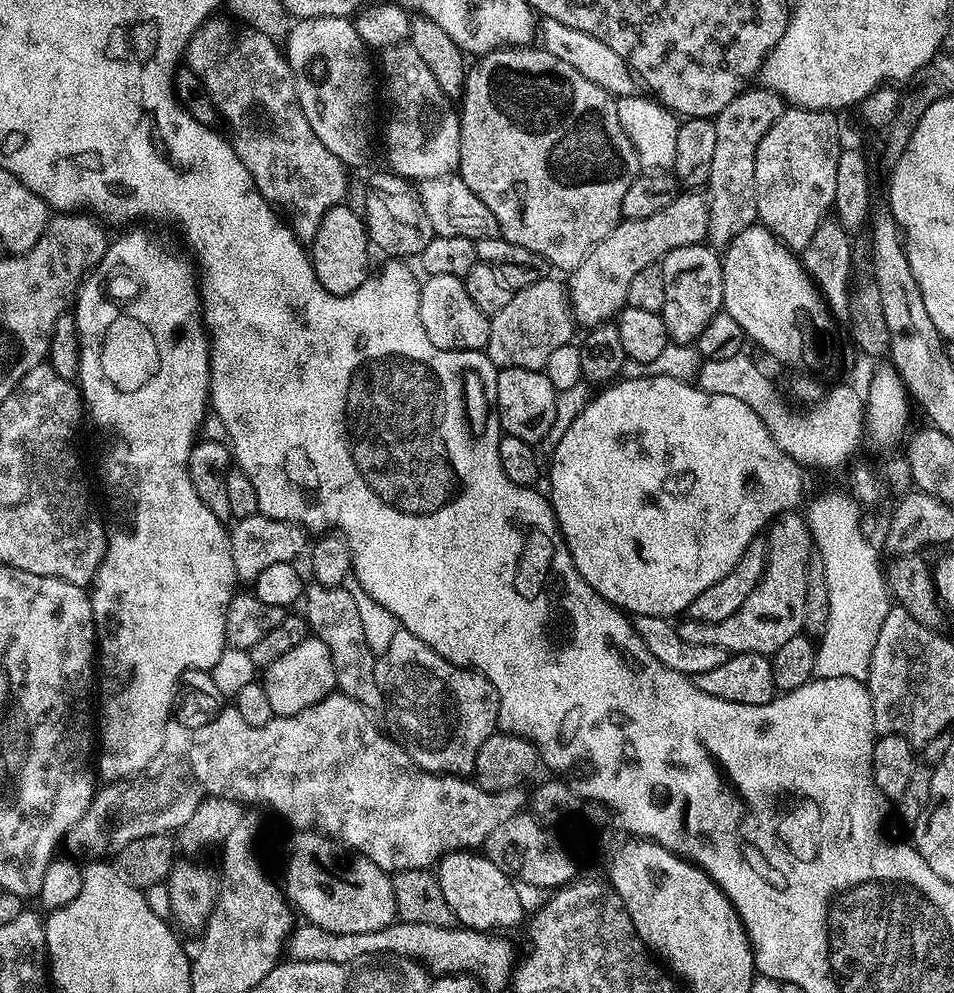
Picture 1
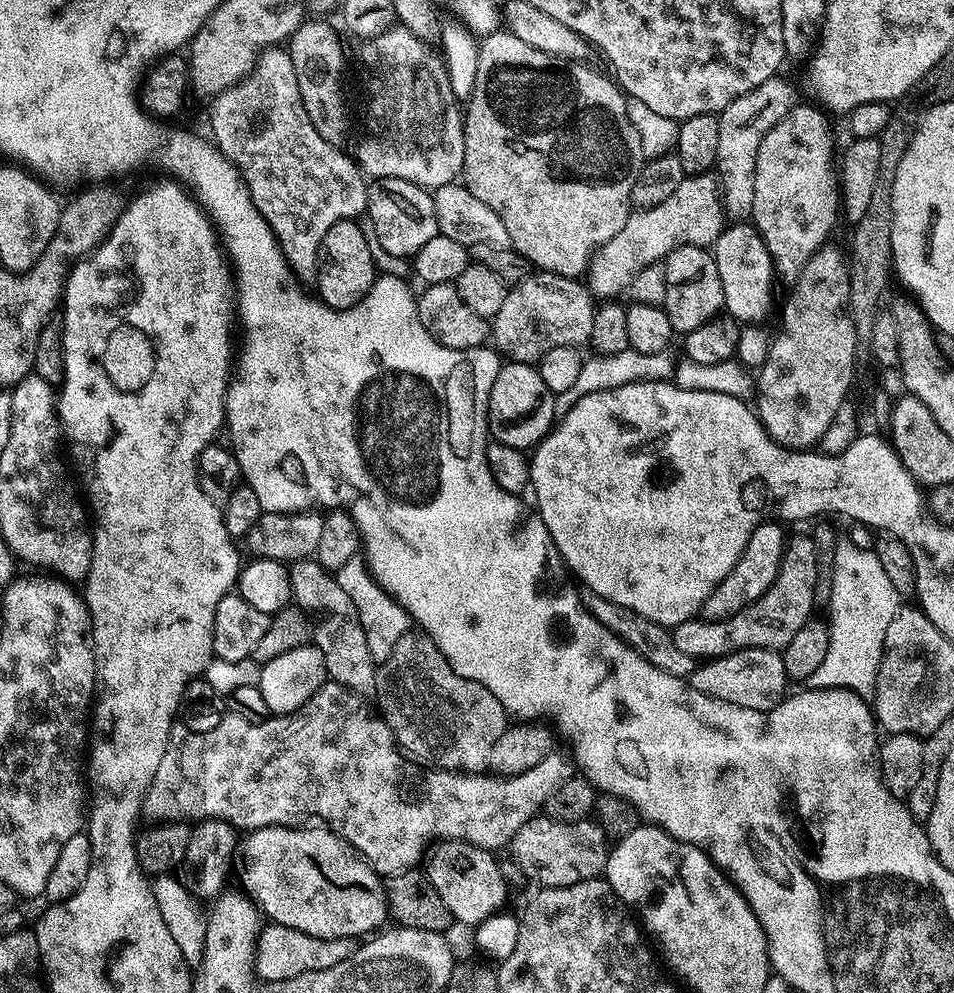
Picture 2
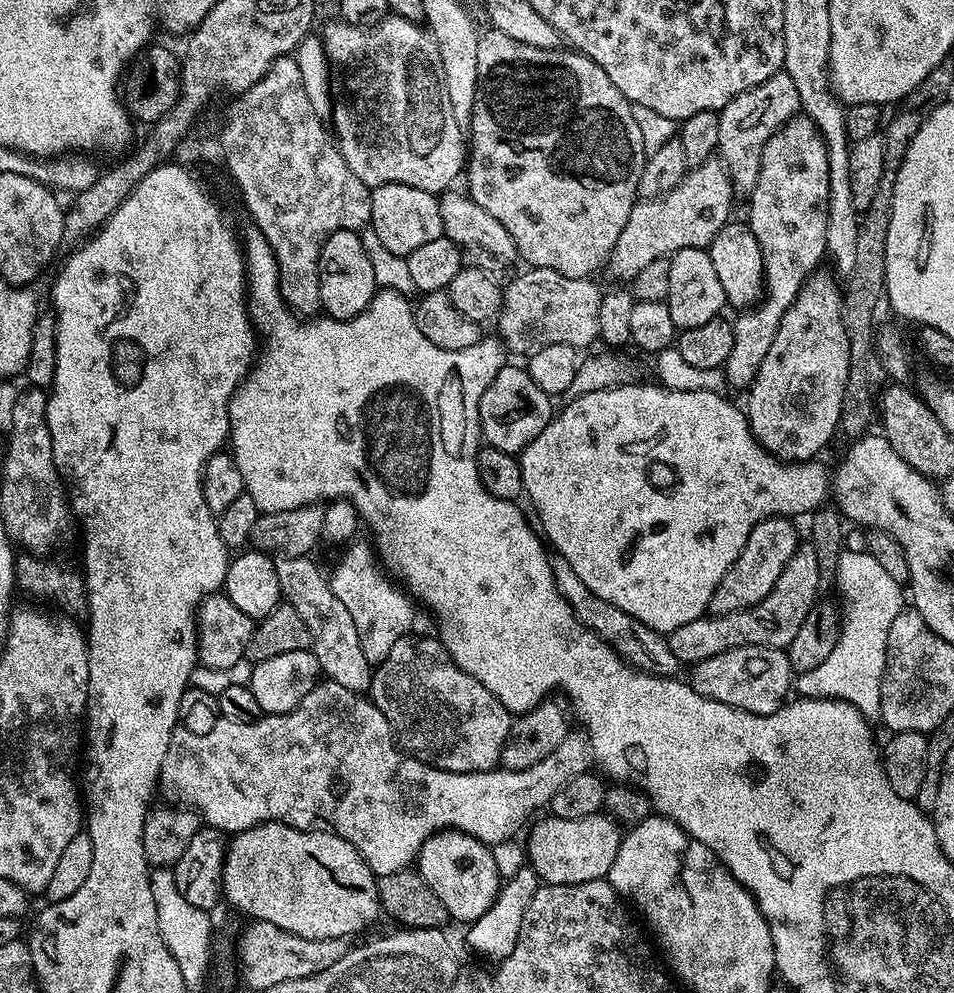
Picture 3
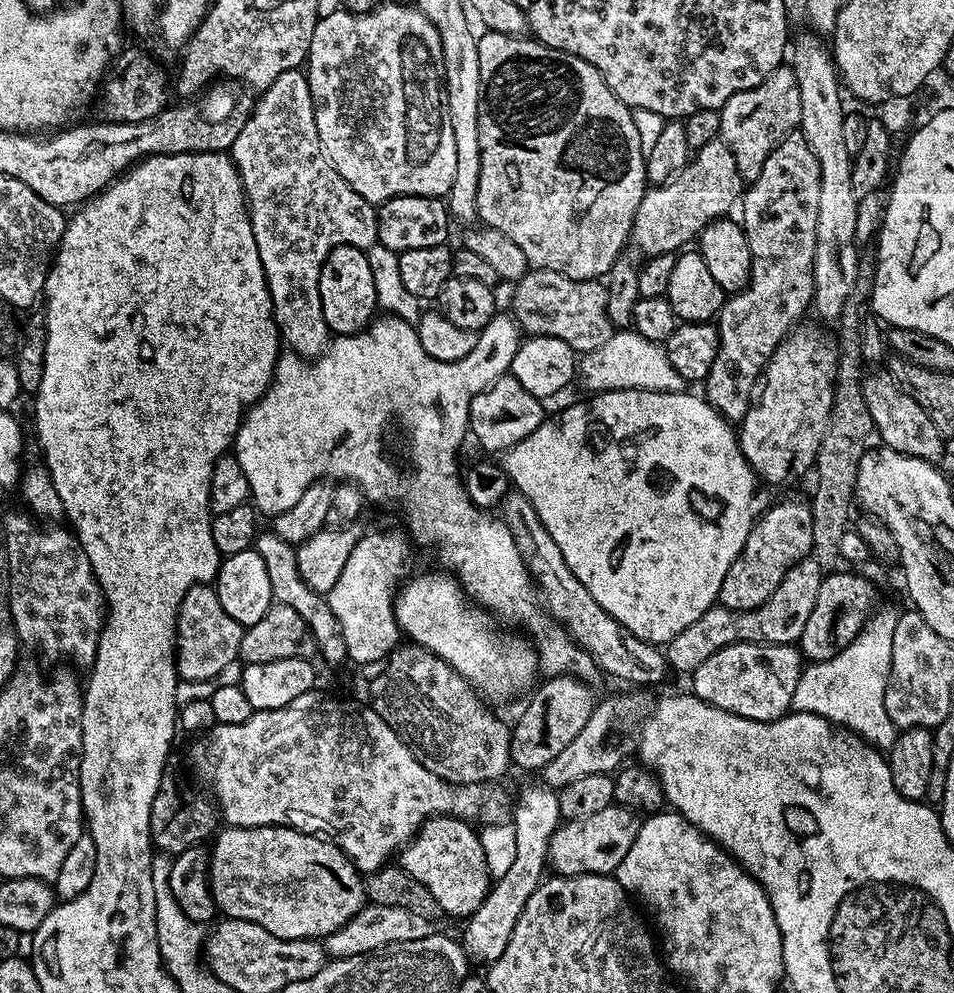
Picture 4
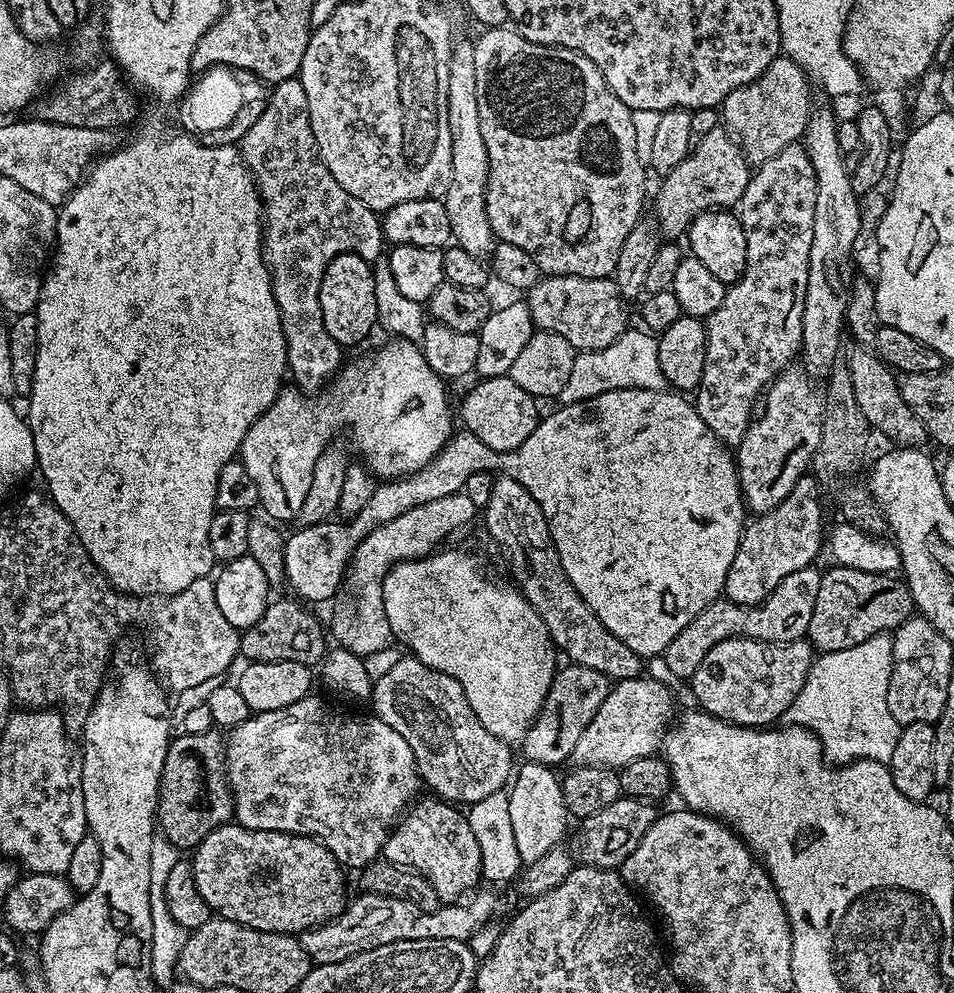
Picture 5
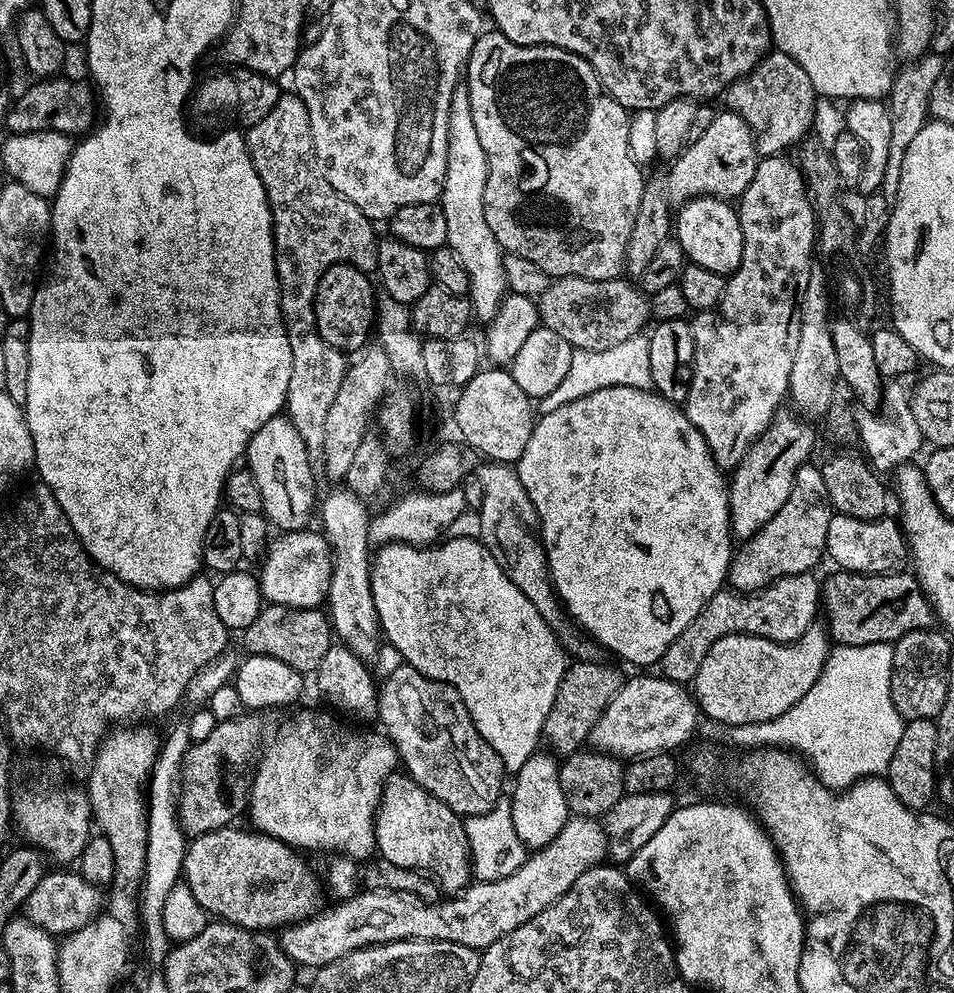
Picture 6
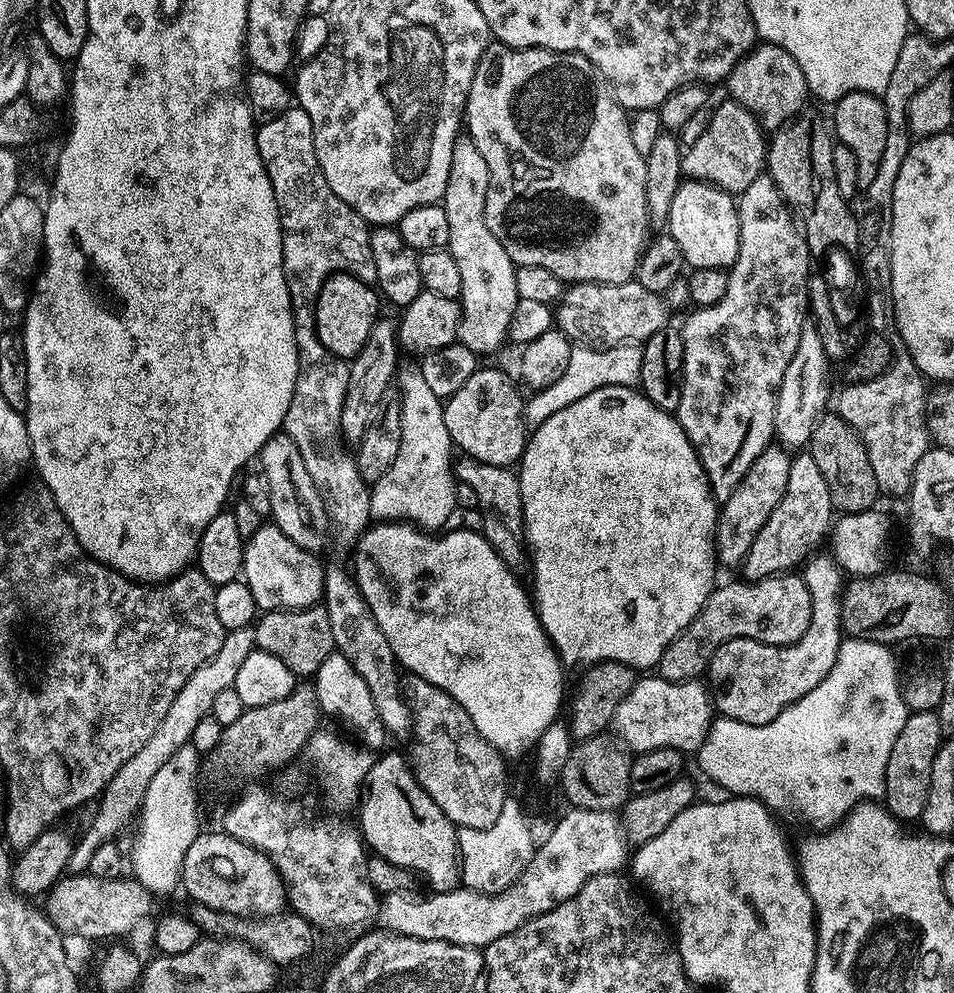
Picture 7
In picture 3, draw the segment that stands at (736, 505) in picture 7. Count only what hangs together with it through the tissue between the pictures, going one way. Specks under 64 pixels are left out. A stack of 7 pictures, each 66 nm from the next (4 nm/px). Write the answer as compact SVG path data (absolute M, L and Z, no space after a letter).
M820 266L809 274L798 298L794 298L790 310L786 310L778 326L778 334L774 334L774 342L770 342L770 350L766 358L762 358L762 366L758 366L756 376L747 389L746 415L756 441L785 462L808 462L819 457L816 455L831 442L832 435L837 435L840 428L849 374L850 338L846 336L844 325L842 284L827 267Z

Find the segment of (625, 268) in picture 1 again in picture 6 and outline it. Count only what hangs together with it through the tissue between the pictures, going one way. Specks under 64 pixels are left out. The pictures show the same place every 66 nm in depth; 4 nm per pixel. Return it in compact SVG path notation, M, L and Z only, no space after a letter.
M717 111L714 122L702 133L702 138L691 141L671 165L672 173L666 183L673 197L683 202L693 196L716 196L719 200L739 198L750 186L758 163L756 143L750 126L736 112Z

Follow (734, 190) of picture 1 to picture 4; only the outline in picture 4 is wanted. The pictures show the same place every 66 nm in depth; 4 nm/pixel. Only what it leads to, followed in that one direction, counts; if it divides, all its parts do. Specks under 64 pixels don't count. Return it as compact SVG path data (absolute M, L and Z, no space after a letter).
M790 66L775 68L758 86L734 94L734 98L719 109L719 114L719 139L730 146L730 154L734 154L734 162L738 162L738 174L745 182L756 180L777 144L787 133L800 127L802 94L798 94L798 78L794 78L794 70Z

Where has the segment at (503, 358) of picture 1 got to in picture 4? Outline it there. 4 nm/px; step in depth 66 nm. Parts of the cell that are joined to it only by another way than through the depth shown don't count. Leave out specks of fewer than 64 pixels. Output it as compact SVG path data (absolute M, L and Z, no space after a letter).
M545 268L528 271L522 279L515 281L512 292L511 315L520 326L521 333L533 336L549 336L558 338L571 346L575 353L583 354L598 350L602 342L612 337L614 331L608 317L608 290L599 279L575 280Z

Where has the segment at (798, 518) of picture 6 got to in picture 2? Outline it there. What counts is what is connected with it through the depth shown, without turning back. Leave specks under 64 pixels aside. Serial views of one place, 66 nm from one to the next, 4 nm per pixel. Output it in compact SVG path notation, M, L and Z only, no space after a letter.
M765 522L760 524L750 534L750 542L746 542L746 550L742 550L742 558L734 562L734 570L726 574L726 578L706 598L706 602L700 607L699 615L705 620L725 620L738 610L750 606L774 582L774 578L780 569L780 563L784 557L784 545L786 543L786 532L783 532L781 525L776 522Z

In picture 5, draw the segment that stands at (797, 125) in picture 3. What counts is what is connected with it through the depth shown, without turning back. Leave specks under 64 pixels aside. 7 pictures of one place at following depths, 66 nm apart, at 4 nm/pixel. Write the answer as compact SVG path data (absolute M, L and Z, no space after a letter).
M797 142L786 146L786 150L781 150L779 154L774 154L774 158L770 158L765 164L759 165L749 175L748 185L742 194L738 205L738 215L740 225L746 234L746 266L744 273L736 279L735 284L731 285L725 291L722 298L722 306L718 306L718 310L714 310L714 314L706 317L704 329L706 330L706 366L702 370L702 382L700 387L694 393L694 403L698 414L704 422L706 422L712 433L719 438L725 446L738 446L742 442L742 438L746 434L746 430L752 425L754 413L758 408L758 401L763 397L767 387L793 363L792 360L797 359L798 353L801 351L800 343L802 342L802 310L806 302L806 278L810 270L810 242L814 242L814 202L816 201L816 175L814 174L814 166L810 162L810 158L806 154L803 143Z

